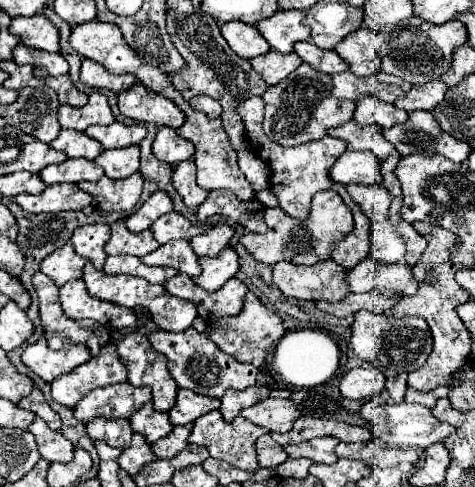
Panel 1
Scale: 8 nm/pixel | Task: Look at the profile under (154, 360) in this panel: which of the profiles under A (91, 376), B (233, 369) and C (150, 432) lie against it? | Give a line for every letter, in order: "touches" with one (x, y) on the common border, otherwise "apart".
A: touches (122, 360)
B: touches (167, 361)
C: touches (156, 409)

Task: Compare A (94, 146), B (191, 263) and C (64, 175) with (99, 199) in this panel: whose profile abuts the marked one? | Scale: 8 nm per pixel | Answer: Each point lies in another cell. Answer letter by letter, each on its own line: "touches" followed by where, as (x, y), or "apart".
A: apart
B: apart
C: touches (90, 180)

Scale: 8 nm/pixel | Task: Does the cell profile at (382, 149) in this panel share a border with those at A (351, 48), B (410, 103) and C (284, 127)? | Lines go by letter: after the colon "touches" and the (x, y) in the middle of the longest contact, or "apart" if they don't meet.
A: apart
B: apart
C: touches (338, 125)

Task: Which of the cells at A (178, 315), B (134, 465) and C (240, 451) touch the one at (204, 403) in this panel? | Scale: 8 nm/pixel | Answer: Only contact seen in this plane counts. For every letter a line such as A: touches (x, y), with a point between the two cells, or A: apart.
A: apart
B: apart
C: touches (205, 414)

